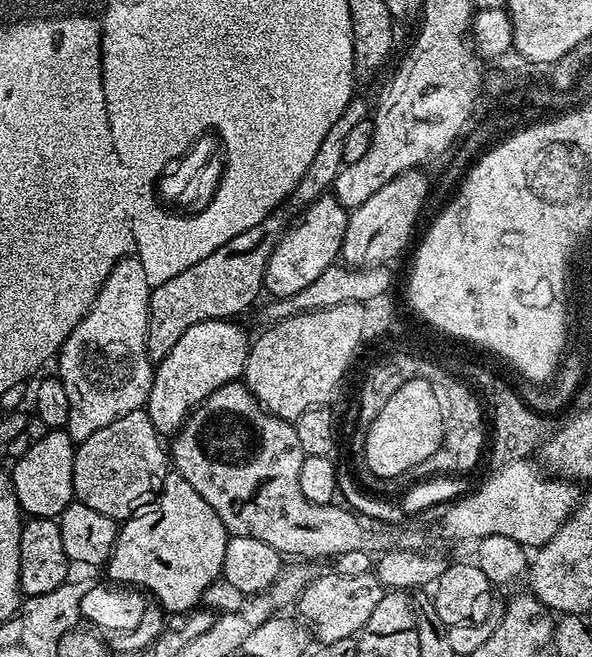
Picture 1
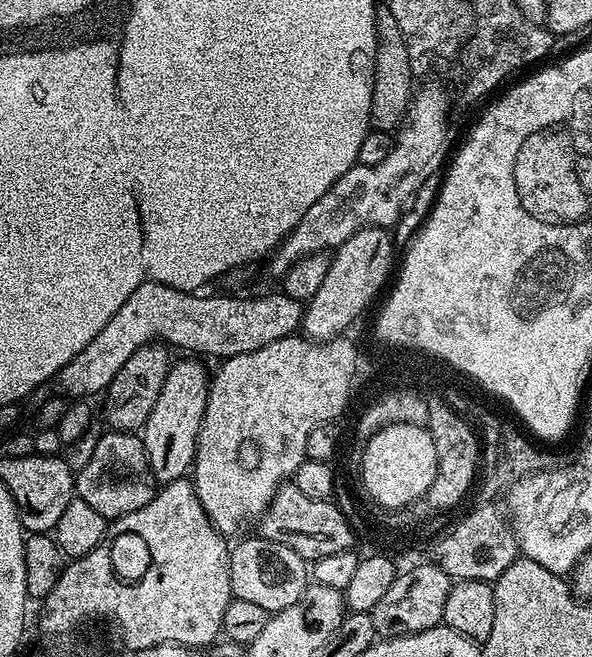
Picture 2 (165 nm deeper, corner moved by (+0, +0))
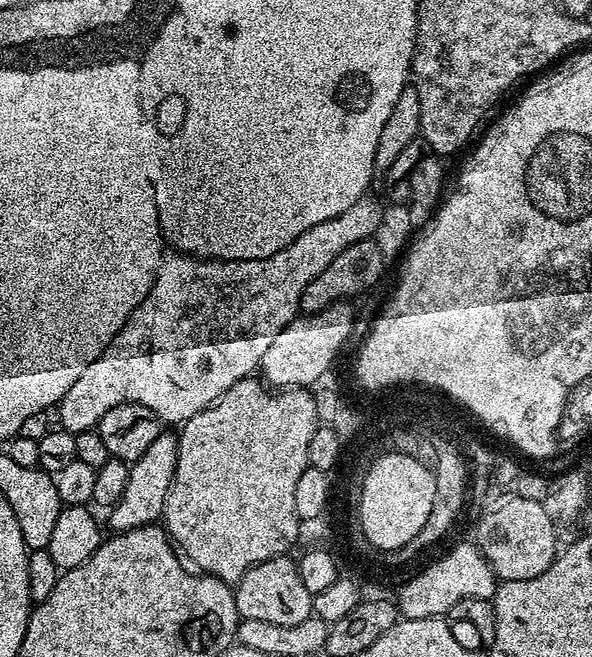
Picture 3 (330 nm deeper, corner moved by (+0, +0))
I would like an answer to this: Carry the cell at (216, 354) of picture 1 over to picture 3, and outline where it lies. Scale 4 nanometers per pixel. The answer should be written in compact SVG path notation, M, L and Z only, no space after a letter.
M164 430L128 469L126 490L117 504L113 504L107 513L108 524L113 533L125 532L141 528L147 524L156 524L163 517L166 506L166 494L172 481L176 479L176 463L178 462L178 439L171 431Z

